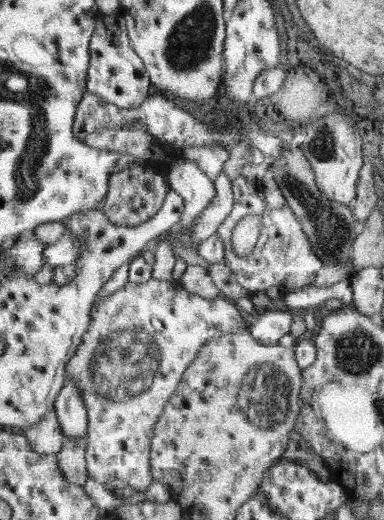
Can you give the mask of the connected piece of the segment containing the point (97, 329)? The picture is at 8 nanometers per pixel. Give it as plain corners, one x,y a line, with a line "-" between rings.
150,279
143,284
129,282
123,289
117,289
113,294
97,300
92,310
89,331
68,366
68,378
83,392
85,406
89,410
86,458
91,479
103,485
118,479
121,485
129,484
142,493
156,484
151,471
156,424
179,388
185,370
197,361
200,350
211,338
237,334
247,324
235,302
229,298
203,298
189,293
181,283
173,281

